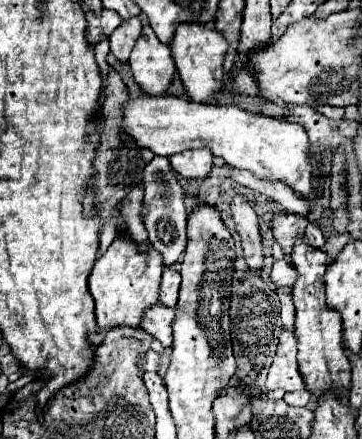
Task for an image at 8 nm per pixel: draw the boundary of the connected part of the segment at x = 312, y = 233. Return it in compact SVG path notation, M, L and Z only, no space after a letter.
M308 224L308 228L306 228L306 238L308 238L308 244L310 244L310 246L316 246L316 248L324 246L324 236L322 236L320 228L314 226L314 224Z

